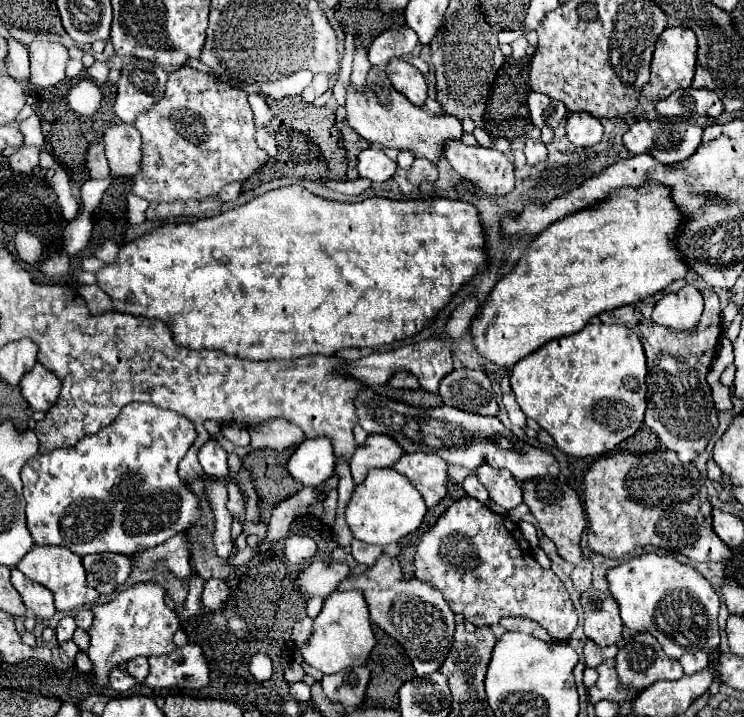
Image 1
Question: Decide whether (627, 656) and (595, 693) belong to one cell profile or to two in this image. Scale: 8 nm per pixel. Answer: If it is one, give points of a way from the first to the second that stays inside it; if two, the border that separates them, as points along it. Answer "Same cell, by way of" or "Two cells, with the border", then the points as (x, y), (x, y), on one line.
Two cells, with the border (615, 659), (616, 671), (620, 683), (624, 687), (634, 688), (640, 690), (641, 692)

